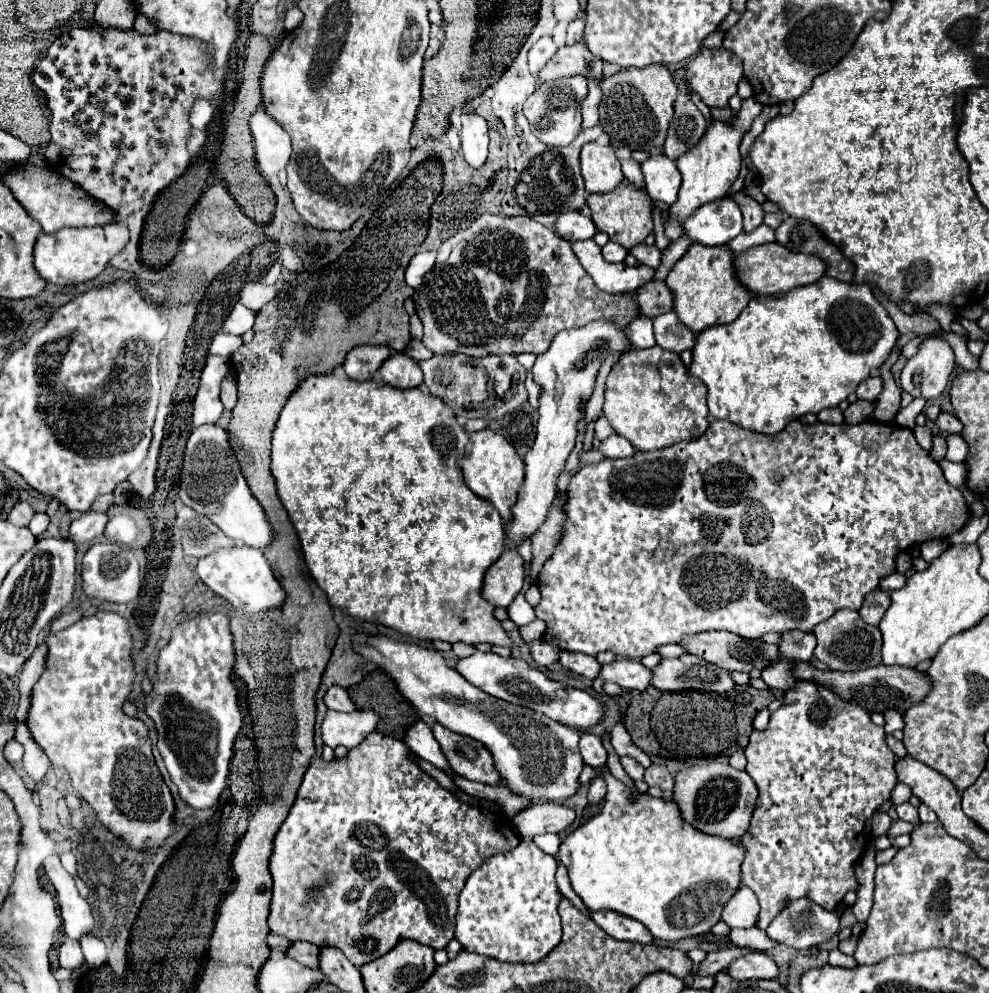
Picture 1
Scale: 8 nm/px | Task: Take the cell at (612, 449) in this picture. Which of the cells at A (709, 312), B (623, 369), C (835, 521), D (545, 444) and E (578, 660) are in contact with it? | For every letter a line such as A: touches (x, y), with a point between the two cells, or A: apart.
A: apart
B: touches (626, 439)
C: touches (620, 457)
D: apart
E: apart

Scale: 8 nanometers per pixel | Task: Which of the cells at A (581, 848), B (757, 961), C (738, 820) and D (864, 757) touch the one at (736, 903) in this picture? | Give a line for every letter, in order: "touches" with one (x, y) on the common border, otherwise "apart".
A: touches (727, 901)
B: apart
C: apart
D: touches (757, 900)

